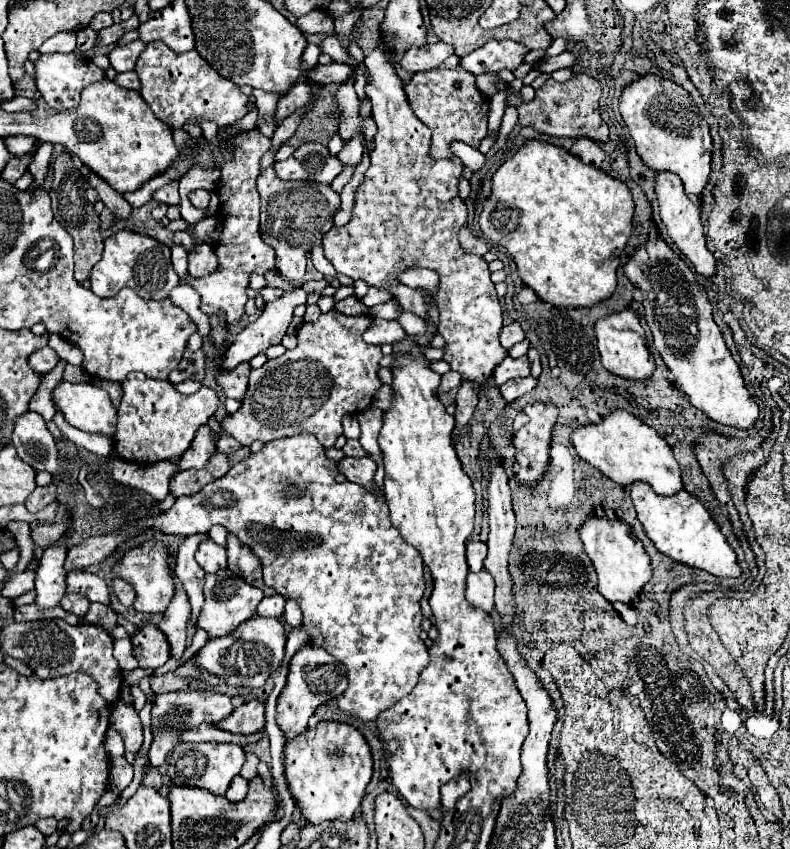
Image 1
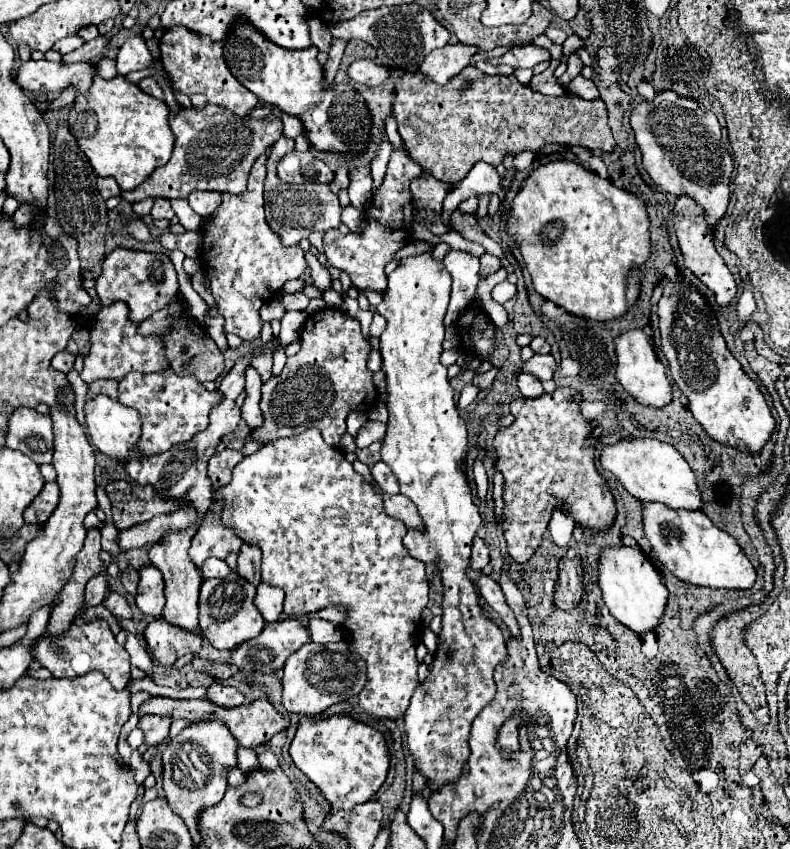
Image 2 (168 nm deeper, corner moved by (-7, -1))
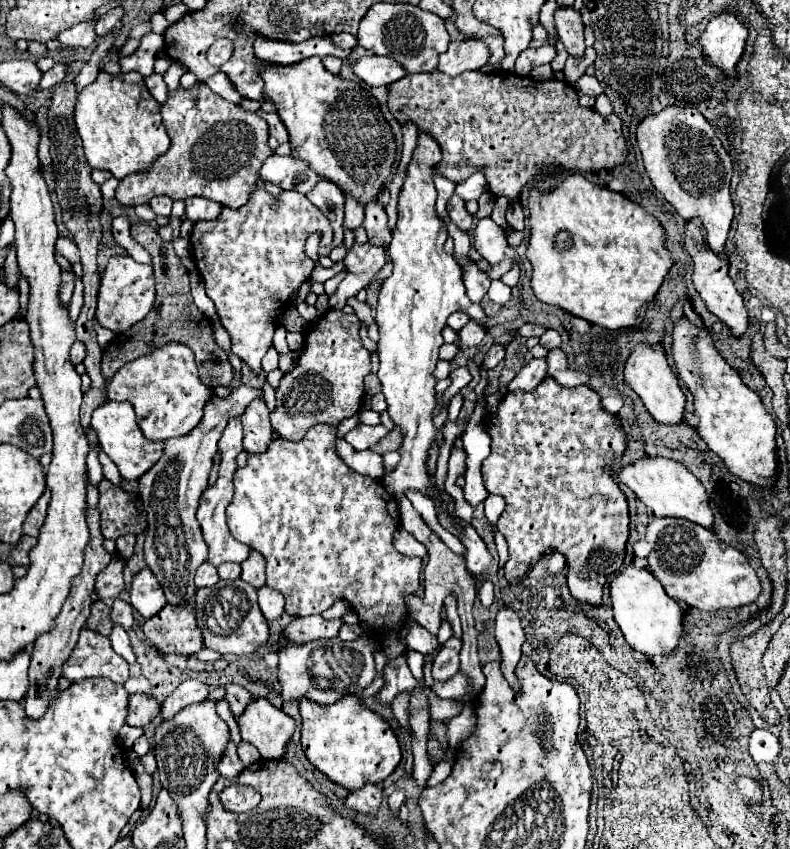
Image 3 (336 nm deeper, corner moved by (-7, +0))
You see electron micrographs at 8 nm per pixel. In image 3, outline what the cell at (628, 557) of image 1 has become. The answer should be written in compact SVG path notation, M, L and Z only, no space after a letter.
M636 566L624 568L620 574L612 578L610 594L612 594L614 620L620 626L626 642L636 652L642 652L648 658L674 654L678 640L682 636L684 610L680 608L678 602L666 596L662 584L648 570L636 568Z

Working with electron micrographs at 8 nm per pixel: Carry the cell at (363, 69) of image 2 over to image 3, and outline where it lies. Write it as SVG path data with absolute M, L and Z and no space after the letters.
M364 56L354 64L354 74L360 76L368 86L390 86L404 78L408 72L396 64L390 56Z

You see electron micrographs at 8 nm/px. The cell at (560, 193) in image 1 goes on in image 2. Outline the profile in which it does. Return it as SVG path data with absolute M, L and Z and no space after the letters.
M554 159L530 171L510 203L506 221L508 235L520 245L534 289L568 313L594 321L616 319L634 305L638 297L638 265L642 265L650 253L648 227L646 205L640 197L626 189L618 189L608 179L568 159Z

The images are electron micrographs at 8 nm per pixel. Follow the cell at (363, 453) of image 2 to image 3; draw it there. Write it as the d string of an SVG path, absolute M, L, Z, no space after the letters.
M394 428L392 432L388 432L388 436L384 436L380 442L376 442L370 450L378 452L378 454L384 454L384 452L390 452L390 450L398 450L400 444L402 444L402 440L400 440L400 430Z

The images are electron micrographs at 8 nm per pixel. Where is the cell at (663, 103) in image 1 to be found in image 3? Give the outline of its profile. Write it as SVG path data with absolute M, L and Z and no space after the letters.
M668 106L658 114L646 116L638 126L636 138L654 188L686 222L698 218L706 228L706 240L712 252L726 258L724 244L734 218L730 198L732 160L722 148L722 142L716 138L712 126L696 108L684 110L678 106Z

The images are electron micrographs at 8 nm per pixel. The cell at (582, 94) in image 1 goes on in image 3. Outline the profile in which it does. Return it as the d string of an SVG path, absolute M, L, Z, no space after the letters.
M434 70L406 74L402 80L390 84L388 92L390 112L400 124L412 120L420 132L434 134L442 148L442 160L436 166L436 172L458 184L474 174L474 170L480 170L488 180L488 190L494 196L506 196L510 202L516 202L526 186L532 186L534 182L548 176L556 176L564 170L612 170L624 164L628 156L620 118L616 114L604 118L592 108L582 108L578 104L576 90L560 80L534 82L528 76L522 78L510 72L484 74L480 70L450 78Z

